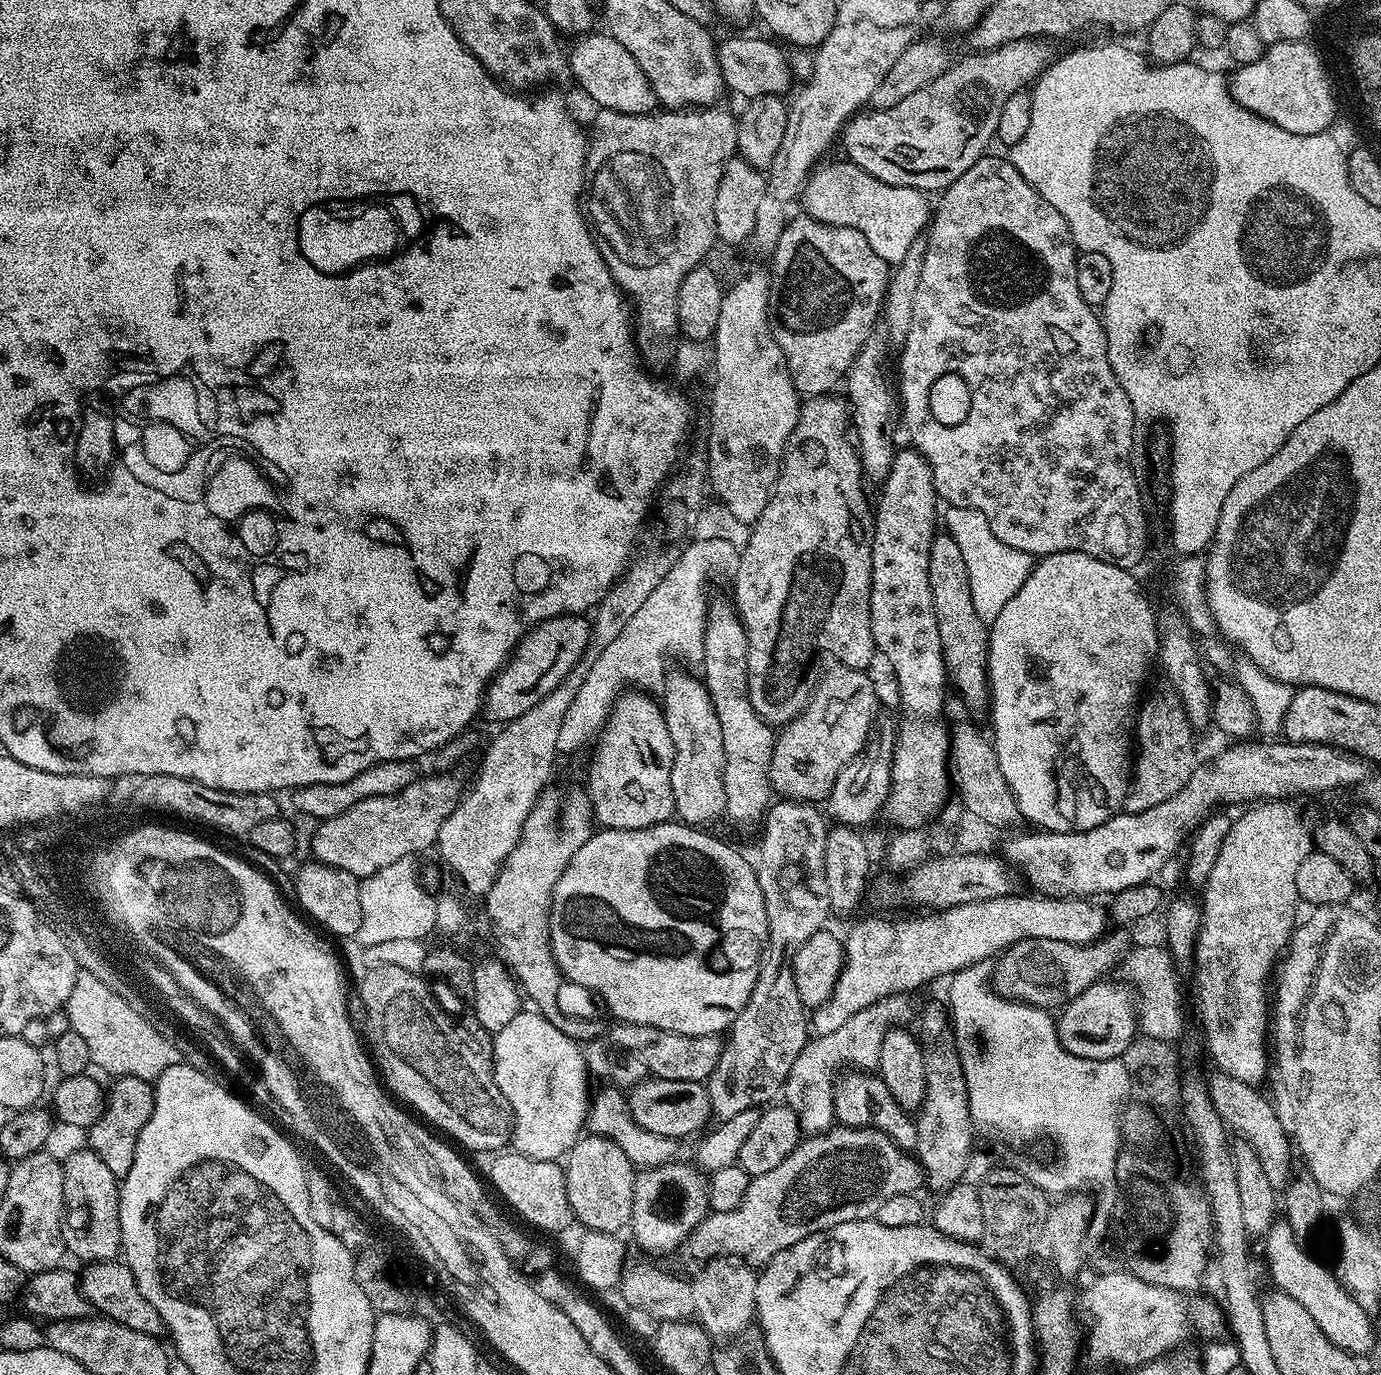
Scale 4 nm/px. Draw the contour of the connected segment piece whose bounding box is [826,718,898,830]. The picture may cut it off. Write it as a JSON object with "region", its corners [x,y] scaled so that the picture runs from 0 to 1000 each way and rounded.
{"region":[[[639,522],[635,523],[631,527],[631,533],[629,535],[629,539],[626,540],[626,545],[611,558],[610,563],[607,563],[598,583],[599,593],[606,600],[626,604],[634,593],[636,594],[638,593],[646,574],[646,555],[650,535],[647,527]]]}

